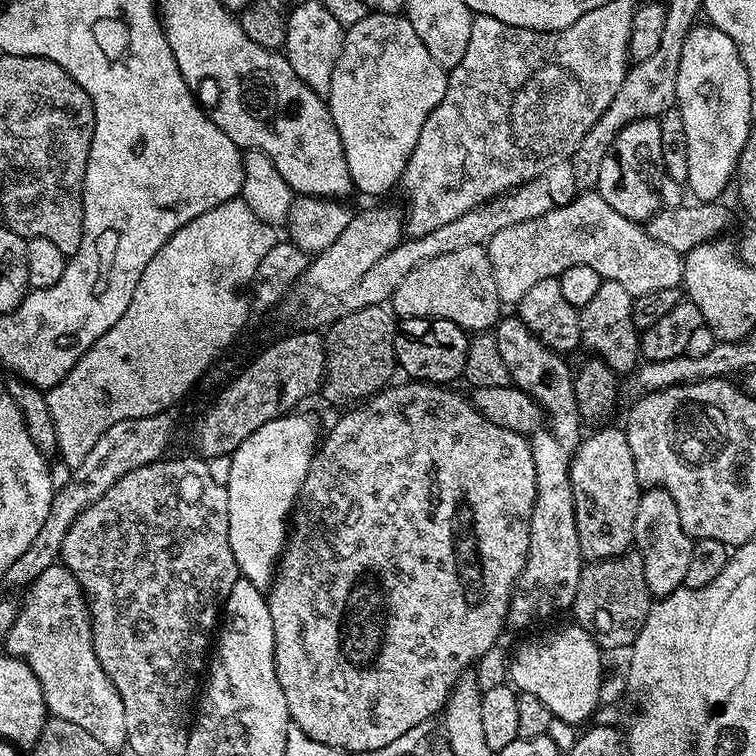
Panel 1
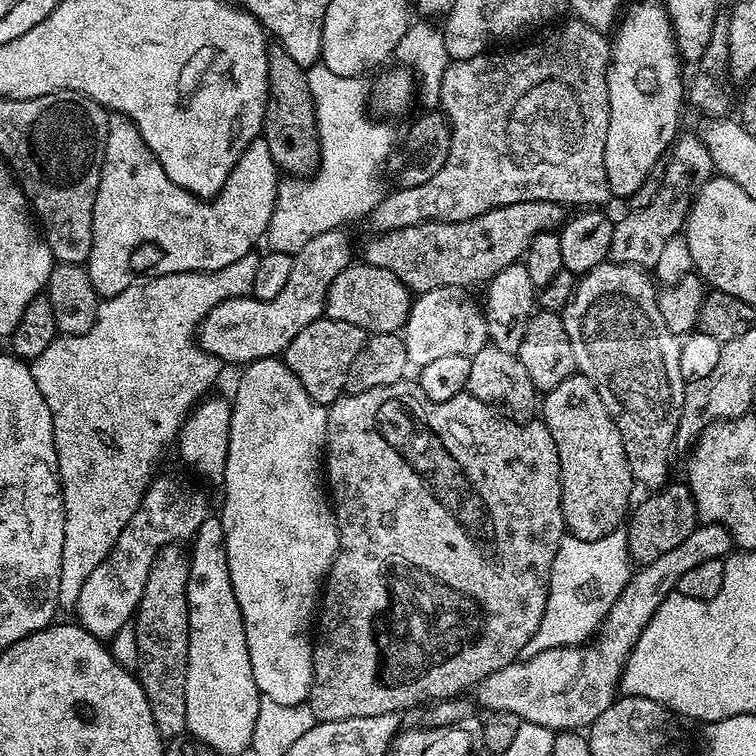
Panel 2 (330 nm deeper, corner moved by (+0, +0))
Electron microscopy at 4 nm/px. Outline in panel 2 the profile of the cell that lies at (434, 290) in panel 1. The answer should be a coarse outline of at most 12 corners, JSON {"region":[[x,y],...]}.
{"region":[[346,265],[324,316],[399,333],[413,293],[390,270]]}

